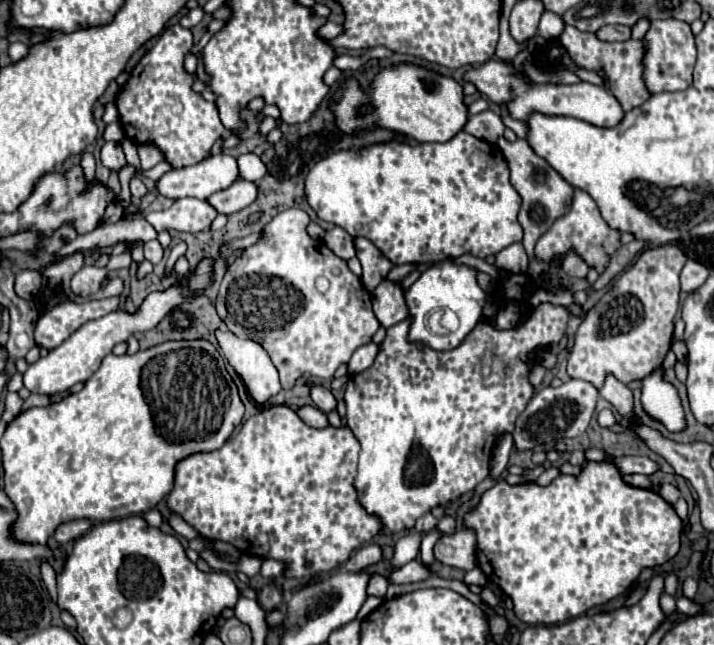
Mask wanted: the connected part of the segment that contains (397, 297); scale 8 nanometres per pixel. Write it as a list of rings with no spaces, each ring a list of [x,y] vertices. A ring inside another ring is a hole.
[[[384,279],[376,287],[372,299],[374,299],[374,315],[382,327],[388,329],[388,327],[392,327],[408,317],[404,291],[398,283]]]

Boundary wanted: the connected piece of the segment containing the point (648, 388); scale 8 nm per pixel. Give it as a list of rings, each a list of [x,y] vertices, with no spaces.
[[[658,367],[650,377],[644,377],[640,391],[640,403],[654,421],[660,421],[670,433],[686,429],[682,399],[678,389],[664,379],[664,367]]]

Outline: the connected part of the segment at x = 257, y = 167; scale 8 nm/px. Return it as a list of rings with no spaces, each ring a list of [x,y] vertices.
[[[248,153],[238,157],[238,167],[240,167],[240,179],[248,181],[260,181],[266,175],[266,165],[260,161],[258,155]]]

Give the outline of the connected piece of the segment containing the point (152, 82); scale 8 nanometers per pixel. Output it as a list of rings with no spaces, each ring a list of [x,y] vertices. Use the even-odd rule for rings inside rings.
[[[178,23],[168,27],[158,37],[156,45],[134,67],[116,101],[126,137],[136,145],[152,143],[160,147],[164,157],[176,169],[204,161],[216,139],[228,137],[228,129],[220,123],[216,105],[206,103],[198,93],[190,89],[196,77],[188,75],[182,67],[190,45],[190,29],[184,29]]]

